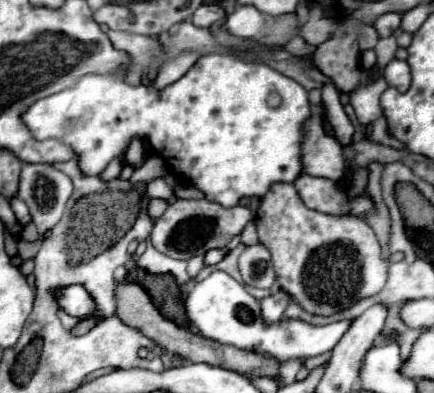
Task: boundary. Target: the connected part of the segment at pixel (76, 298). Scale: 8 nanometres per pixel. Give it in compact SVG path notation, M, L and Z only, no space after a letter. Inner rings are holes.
M83 286L57 288L55 298L57 298L59 308L65 310L67 314L71 314L71 316L77 316L77 318L93 316L95 304L93 304L93 298L87 294L87 290Z

